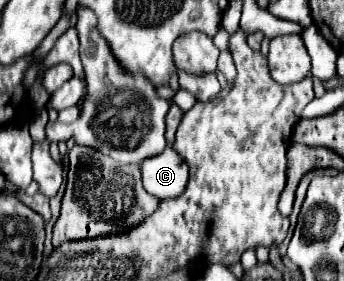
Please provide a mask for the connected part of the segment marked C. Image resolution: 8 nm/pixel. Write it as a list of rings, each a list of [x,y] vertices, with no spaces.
[[[166,147],[160,155],[142,161],[144,189],[158,199],[174,199],[186,191],[188,165],[172,149]]]

